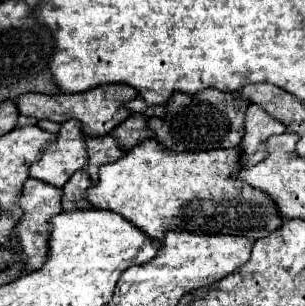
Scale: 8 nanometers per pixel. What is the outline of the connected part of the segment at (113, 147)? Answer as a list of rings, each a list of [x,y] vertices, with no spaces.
[[[110,134],[108,136],[100,136],[100,138],[86,138],[86,150],[88,150],[86,172],[88,172],[92,182],[98,180],[96,174],[98,174],[98,168],[102,164],[116,162],[124,154]]]

